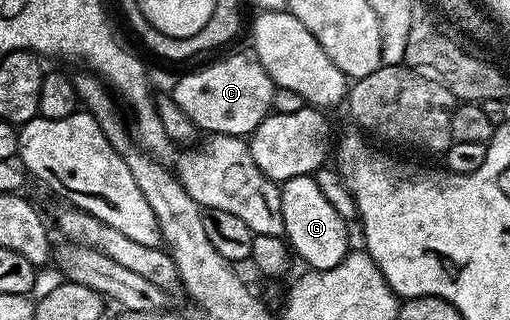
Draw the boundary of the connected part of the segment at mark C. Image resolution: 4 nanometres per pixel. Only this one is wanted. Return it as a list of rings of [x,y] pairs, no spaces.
[[[245,53],[225,57],[194,73],[185,73],[174,83],[171,95],[175,103],[187,111],[198,130],[209,135],[222,133],[248,138],[257,130],[264,117],[269,116],[273,109],[274,83],[265,68],[257,62],[257,58]]]

